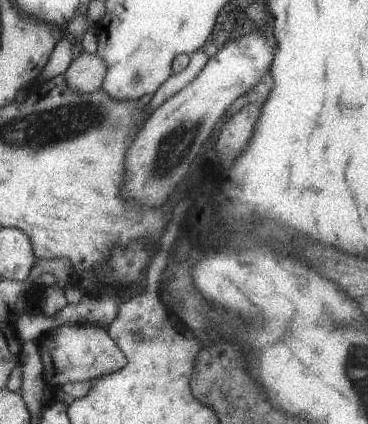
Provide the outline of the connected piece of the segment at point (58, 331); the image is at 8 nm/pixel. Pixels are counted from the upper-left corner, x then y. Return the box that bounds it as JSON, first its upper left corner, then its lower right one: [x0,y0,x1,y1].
[39,323,127,388]

